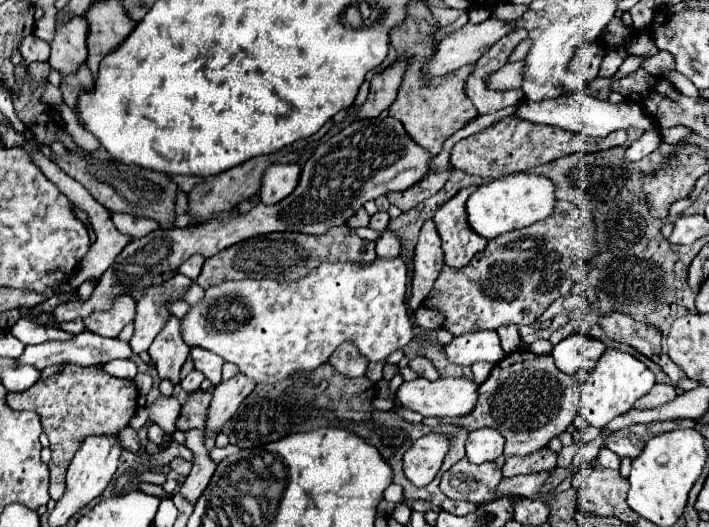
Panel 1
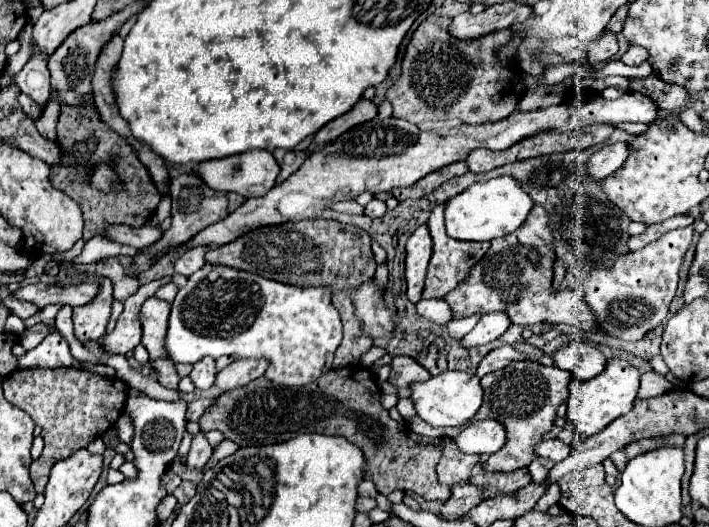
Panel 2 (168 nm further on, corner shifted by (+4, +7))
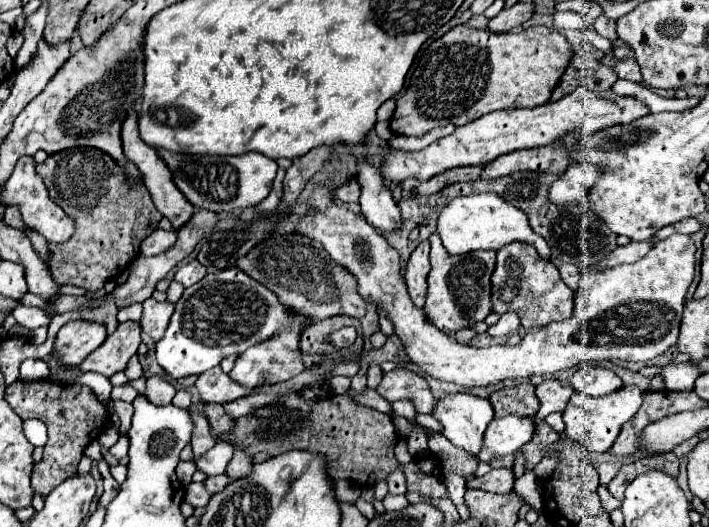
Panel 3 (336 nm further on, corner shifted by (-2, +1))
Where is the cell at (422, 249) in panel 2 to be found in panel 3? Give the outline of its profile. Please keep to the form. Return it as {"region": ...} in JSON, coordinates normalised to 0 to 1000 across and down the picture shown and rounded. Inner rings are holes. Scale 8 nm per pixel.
{"region":[[[594,459],[580,482],[571,509],[571,539],[585,581],[597,581],[602,554],[602,520],[605,520],[605,459]]]}

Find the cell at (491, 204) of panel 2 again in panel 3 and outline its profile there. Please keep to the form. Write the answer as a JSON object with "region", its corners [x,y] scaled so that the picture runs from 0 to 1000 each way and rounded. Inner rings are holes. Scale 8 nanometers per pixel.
{"region":[[[693,364],[647,372],[636,380],[619,406],[616,444],[633,482],[661,482],[670,474],[704,474],[707,467],[721,459],[746,459],[763,488],[772,491],[777,488],[777,474],[769,455],[755,440],[749,440],[743,406],[724,395],[715,380]]]}

